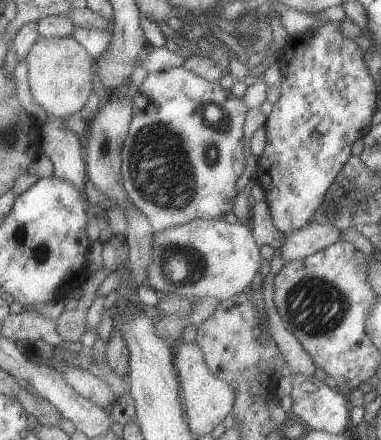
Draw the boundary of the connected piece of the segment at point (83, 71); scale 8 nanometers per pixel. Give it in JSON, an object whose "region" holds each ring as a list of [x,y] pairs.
{"region":[[[39,36],[26,53],[27,83],[34,101],[47,116],[64,118],[77,113],[92,92],[93,58],[73,36],[52,38]]]}

